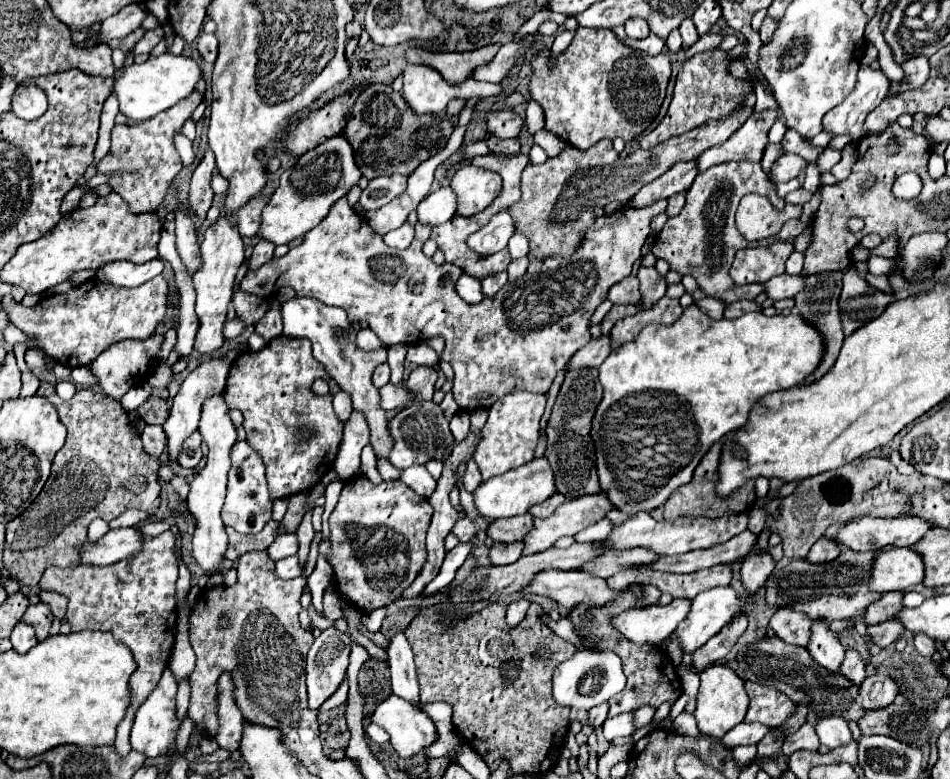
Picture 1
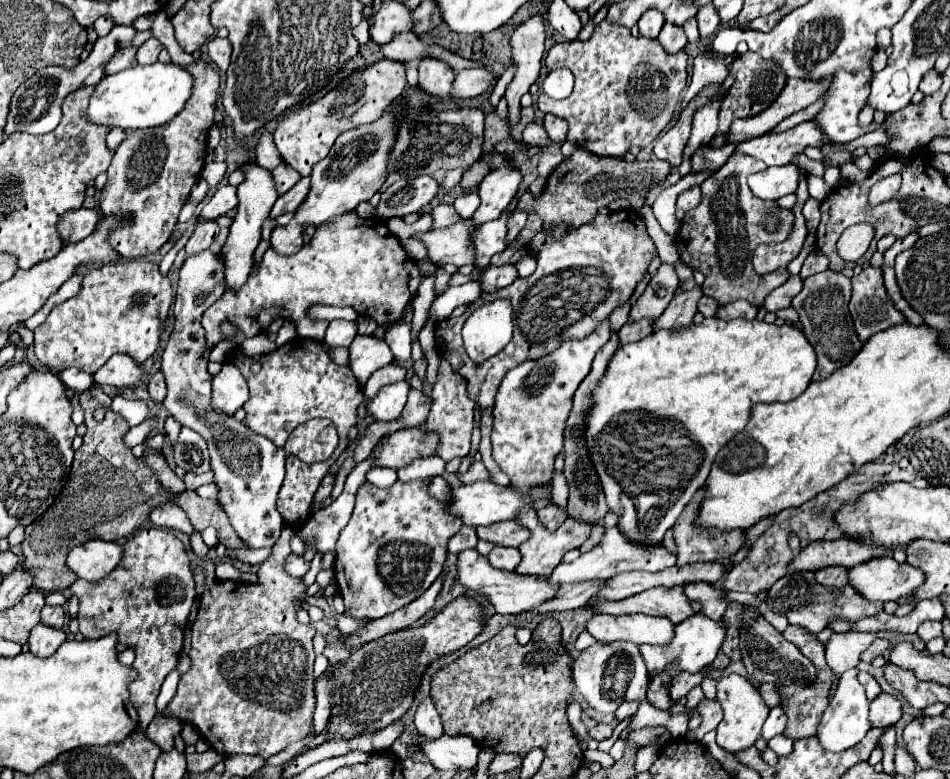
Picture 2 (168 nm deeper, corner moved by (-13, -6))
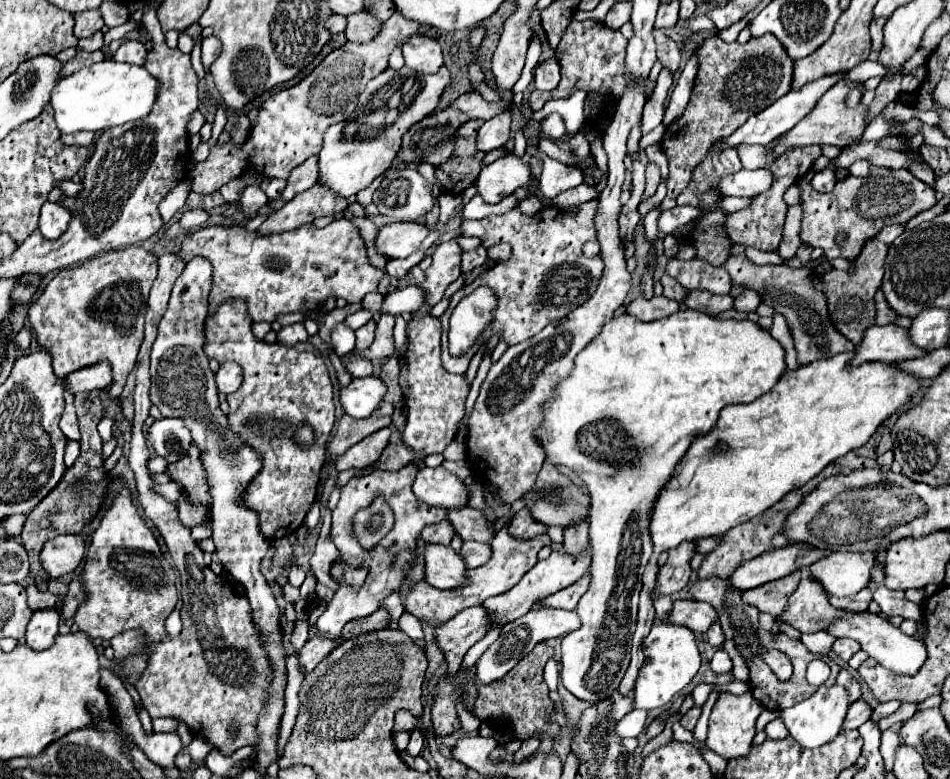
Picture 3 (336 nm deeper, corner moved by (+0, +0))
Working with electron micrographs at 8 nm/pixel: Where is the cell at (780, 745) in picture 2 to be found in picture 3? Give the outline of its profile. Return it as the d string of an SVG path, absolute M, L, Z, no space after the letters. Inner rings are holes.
M773 719L771 723L765 725L765 735L769 739L785 739L789 735L789 731L785 729L785 725L781 723L781 719Z

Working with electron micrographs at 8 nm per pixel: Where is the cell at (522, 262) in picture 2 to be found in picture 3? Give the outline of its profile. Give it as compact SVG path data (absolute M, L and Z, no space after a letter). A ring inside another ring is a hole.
M501 243L501 245L495 245L495 247L491 247L491 249L489 249L489 259L491 259L493 263L509 261L509 257L511 257L511 245Z

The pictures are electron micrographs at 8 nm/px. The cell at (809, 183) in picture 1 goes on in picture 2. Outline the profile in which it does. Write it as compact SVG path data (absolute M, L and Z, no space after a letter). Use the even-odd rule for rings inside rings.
M847 162L840 167L840 174L842 177L850 179L853 182L862 182L869 176L870 171L864 172L852 162Z

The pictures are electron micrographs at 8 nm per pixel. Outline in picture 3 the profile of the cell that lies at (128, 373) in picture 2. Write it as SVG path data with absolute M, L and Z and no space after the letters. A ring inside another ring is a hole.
M101 361L91 367L83 367L83 369L69 373L67 381L69 381L71 393L77 393L77 391L87 393L91 389L103 389L113 381L113 367L111 363Z

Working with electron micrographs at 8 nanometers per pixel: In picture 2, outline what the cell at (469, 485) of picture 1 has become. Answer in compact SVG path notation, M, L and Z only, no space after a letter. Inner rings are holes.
M474 461L474 465L466 471L466 473L462 473L462 475L458 475L458 479L462 481L462 483L476 483L476 481L488 481L488 471L486 471L486 467L484 467L484 463L482 461Z

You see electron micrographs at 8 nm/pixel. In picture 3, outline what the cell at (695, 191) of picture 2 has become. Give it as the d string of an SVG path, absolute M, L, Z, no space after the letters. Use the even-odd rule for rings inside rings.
M773 35L749 39L745 45L723 43L717 37L703 41L699 49L699 73L691 93L691 101L681 119L667 127L663 135L663 151L669 157L667 197L677 197L691 181L693 169L707 157L713 141L731 135L745 119L763 111L789 91L793 61L781 49Z

